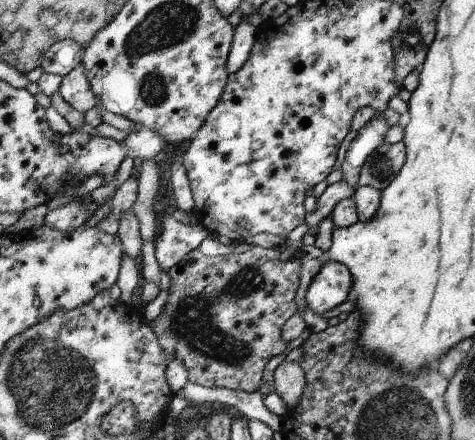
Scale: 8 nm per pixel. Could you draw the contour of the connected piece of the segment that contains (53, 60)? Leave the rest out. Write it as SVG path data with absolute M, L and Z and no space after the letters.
M61 40L44 55L41 67L46 73L66 76L81 64L84 51L84 48L73 40Z

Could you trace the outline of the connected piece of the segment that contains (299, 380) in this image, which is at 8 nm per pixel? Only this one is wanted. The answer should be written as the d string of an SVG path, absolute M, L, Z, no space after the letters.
M283 361L274 371L275 392L293 409L305 387L305 372L298 361Z

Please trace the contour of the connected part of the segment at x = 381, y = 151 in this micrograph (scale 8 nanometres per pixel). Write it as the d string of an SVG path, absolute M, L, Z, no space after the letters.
M403 140L394 144L384 143L380 145L376 150L372 151L372 154L360 168L359 185L371 186L382 192L398 176L406 159L406 149Z

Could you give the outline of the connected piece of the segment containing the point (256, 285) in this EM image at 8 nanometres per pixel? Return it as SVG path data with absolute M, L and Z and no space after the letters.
M255 244L244 253L215 257L204 255L196 249L167 270L171 280L167 302L163 311L148 323L156 332L166 356L172 360L178 358L186 366L190 383L247 393L260 388L262 372L268 360L286 348L283 327L288 319L298 313L294 297L300 282L301 257L301 250L285 244L270 248Z

